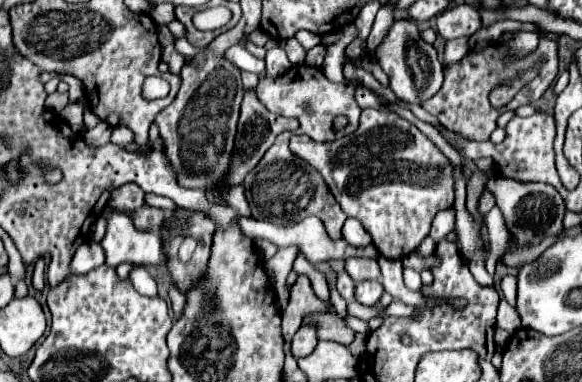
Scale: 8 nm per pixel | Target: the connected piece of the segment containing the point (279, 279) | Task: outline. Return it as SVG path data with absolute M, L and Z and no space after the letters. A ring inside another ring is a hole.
M291 245L291 247L279 249L273 259L265 261L265 269L267 269L267 275L271 277L271 283L275 285L277 305L281 309L285 309L287 303L289 303L289 293L287 293L287 287L285 287L285 279L291 273L293 261L297 259L299 253L301 253L301 249L297 245Z

